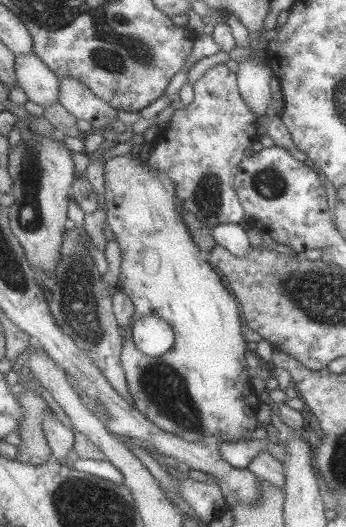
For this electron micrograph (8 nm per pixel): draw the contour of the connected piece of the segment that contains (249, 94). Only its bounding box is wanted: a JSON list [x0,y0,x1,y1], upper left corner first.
[236,59,274,118]

